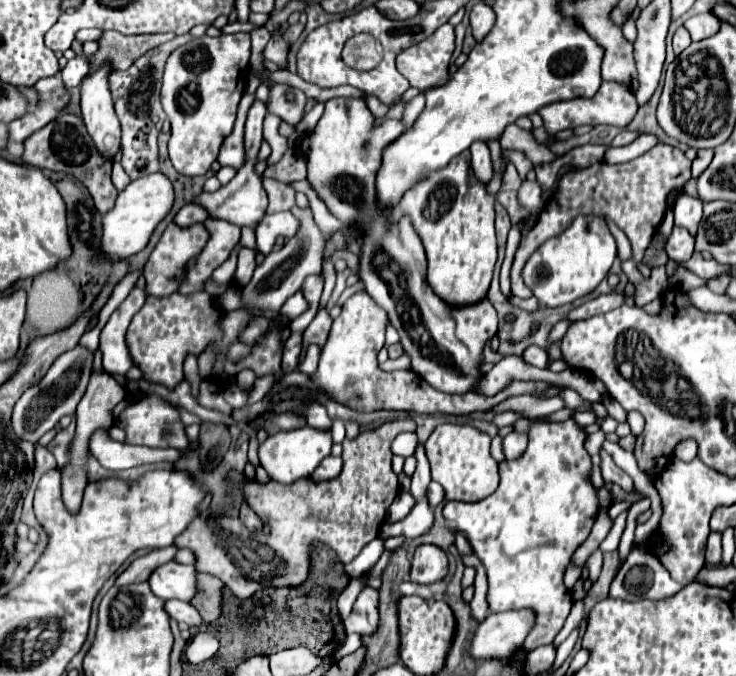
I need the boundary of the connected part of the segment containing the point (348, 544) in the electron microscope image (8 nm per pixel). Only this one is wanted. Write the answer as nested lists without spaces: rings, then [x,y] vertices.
[[[398,418],[374,430],[364,430],[352,440],[345,438],[342,472],[338,478],[324,482],[300,478],[294,484],[280,484],[276,480],[260,484],[258,480],[248,482],[244,474],[230,470],[228,480],[242,490],[246,504],[262,518],[262,532],[248,532],[240,518],[220,516],[204,520],[198,514],[186,528],[186,534],[174,540],[174,546],[190,548],[196,556],[196,570],[220,578],[240,600],[250,598],[264,586],[300,586],[306,580],[310,564],[308,546],[314,540],[328,544],[338,560],[348,564],[378,536],[386,510],[398,496],[398,476],[392,472],[390,444],[400,432],[414,430],[416,424],[412,418]]]

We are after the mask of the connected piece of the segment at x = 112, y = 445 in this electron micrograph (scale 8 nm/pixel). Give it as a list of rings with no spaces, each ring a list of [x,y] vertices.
[[[96,430],[90,436],[90,452],[92,456],[110,470],[128,470],[142,464],[154,464],[154,462],[178,462],[183,456],[180,450],[174,448],[146,448],[146,446],[130,446],[114,442],[108,436],[108,430]]]

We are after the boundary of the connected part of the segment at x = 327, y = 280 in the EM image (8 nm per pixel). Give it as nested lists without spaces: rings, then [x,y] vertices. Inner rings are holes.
[[[328,260],[323,265],[324,288],[320,299],[319,309],[326,306],[336,282],[336,270],[334,263]]]

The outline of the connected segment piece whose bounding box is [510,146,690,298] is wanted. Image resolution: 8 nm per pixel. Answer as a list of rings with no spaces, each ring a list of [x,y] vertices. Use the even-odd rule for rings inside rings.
[[[654,146],[644,156],[638,156],[636,160],[624,162],[624,164],[606,164],[596,162],[590,168],[580,168],[576,172],[568,172],[558,186],[558,192],[554,198],[544,206],[538,224],[520,238],[520,246],[514,254],[514,262],[510,268],[510,280],[512,280],[512,294],[530,298],[532,292],[522,282],[522,266],[526,264],[526,258],[548,238],[556,236],[564,228],[570,226],[572,218],[578,214],[596,214],[596,216],[608,216],[616,222],[616,226],[628,236],[632,244],[634,258],[630,262],[622,262],[622,270],[632,280],[632,284],[638,284],[642,280],[642,274],[636,270],[636,264],[644,258],[646,248],[650,246],[650,240],[654,232],[658,230],[664,212],[666,212],[666,196],[676,184],[686,184],[690,180],[690,160],[686,160],[684,152],[674,146]]]

